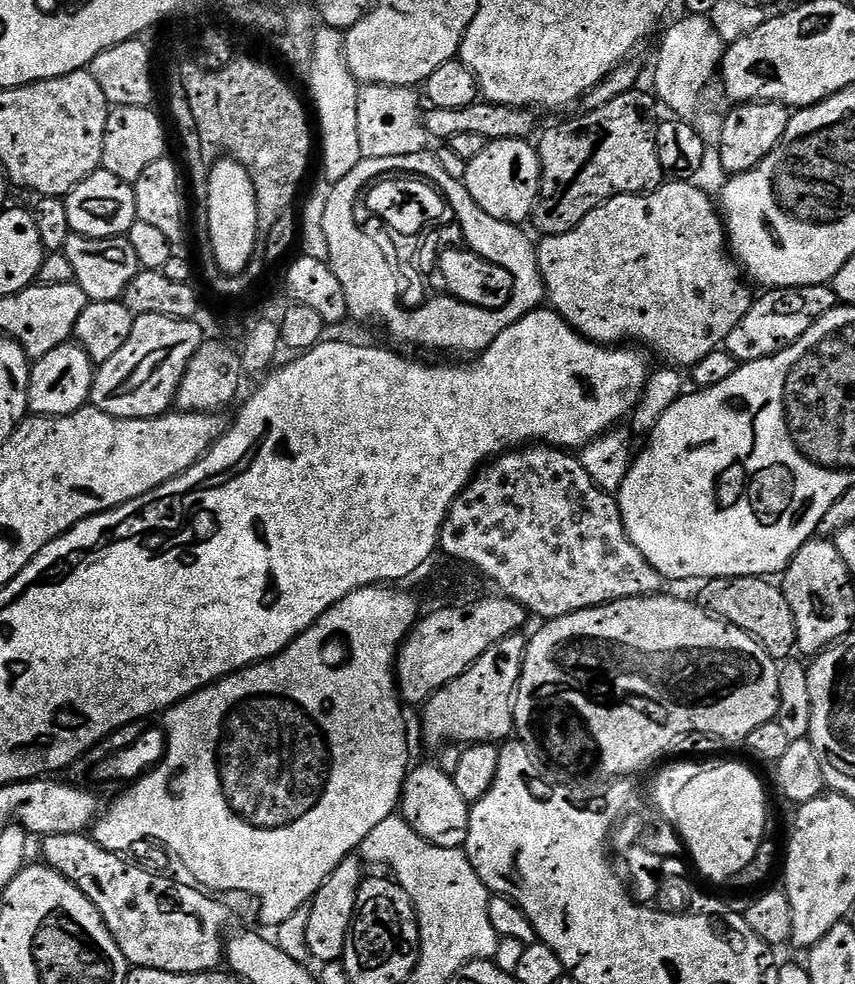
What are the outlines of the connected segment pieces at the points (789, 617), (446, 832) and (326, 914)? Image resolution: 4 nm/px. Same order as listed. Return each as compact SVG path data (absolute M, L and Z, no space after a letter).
M731 576L730 578L709 580L701 588L704 588L698 597L701 610L717 616L720 620L725 620L728 624L738 626L738 630L753 636L771 654L773 660L787 661L797 651L794 610L790 610L790 602L786 602L784 589L779 583L762 576Z
M429 762L421 768L413 767L404 779L404 795L400 798L399 811L404 821L434 846L464 848L468 843L468 814L470 805L458 794L452 777L448 776L435 763Z
M355 855L347 856L334 871L322 882L322 886L312 897L310 920L306 927L306 944L313 961L320 960L321 965L339 961L344 955L348 941L348 932L356 919L356 895L360 884L366 879L366 872L361 861Z

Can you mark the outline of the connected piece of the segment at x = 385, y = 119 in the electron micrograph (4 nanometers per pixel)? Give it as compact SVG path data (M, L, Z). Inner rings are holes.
M366 84L361 87L358 94L358 133L363 159L402 158L406 154L418 154L429 147L427 144L430 144L430 137L424 129L420 108L422 100L414 93L412 88L395 88L389 84Z

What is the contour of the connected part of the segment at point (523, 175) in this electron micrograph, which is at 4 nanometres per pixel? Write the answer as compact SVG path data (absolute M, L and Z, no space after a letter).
M494 140L491 141L478 154L478 158L468 161L466 178L464 179L466 190L470 198L490 218L498 218L507 224L523 225L531 217L532 211L536 209L536 200L540 196L540 153L535 143L528 140Z

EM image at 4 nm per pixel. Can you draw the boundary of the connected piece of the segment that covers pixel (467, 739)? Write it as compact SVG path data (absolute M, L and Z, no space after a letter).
M523 635L502 638L486 654L478 658L464 671L422 705L424 712L424 740L428 744L443 746L455 744L496 744L513 735L512 706L516 694L516 683L522 674L522 662L528 649L528 640Z

